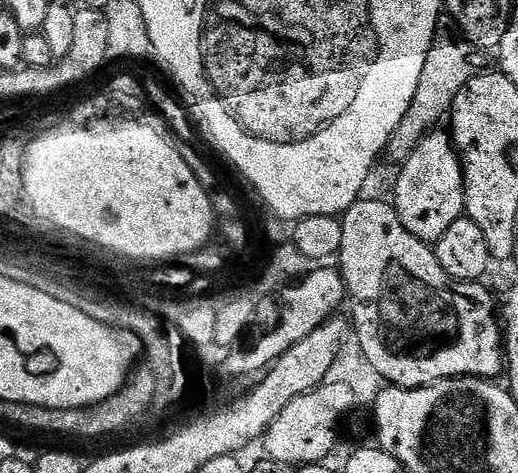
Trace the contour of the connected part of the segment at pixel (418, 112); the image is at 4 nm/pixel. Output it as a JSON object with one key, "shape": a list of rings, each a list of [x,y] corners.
{"shape":[[[448,22],[437,24],[437,36],[431,41],[431,49],[427,49],[427,61],[423,64],[423,77],[419,77],[419,89],[415,89],[415,97],[411,101],[411,109],[403,113],[403,121],[399,121],[399,129],[391,133],[387,141],[383,155],[390,159],[394,165],[400,165],[415,153],[419,141],[428,137],[429,132],[438,126],[441,118],[450,114],[453,99],[476,75],[486,74],[486,52],[474,43],[468,43],[464,37],[455,33],[454,28]]]}

